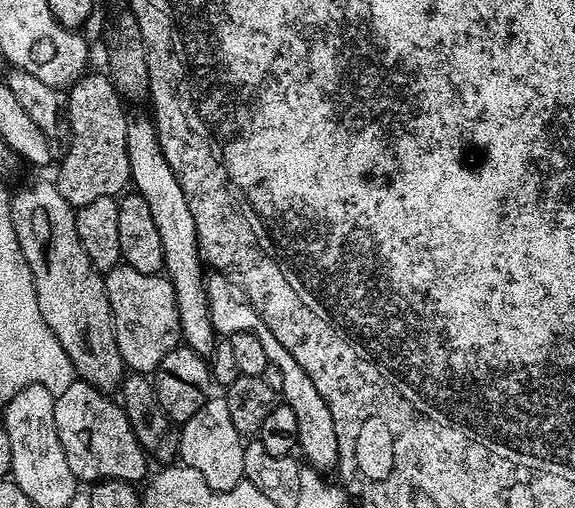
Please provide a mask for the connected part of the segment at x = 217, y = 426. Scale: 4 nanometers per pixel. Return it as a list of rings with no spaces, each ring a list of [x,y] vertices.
[[[212,397],[189,417],[178,428],[179,432],[179,459],[182,466],[197,469],[201,477],[205,477],[205,485],[211,491],[228,491],[233,485],[244,482],[245,469],[244,436],[239,434],[237,425],[233,425],[233,417],[229,417],[229,405],[226,398]]]

